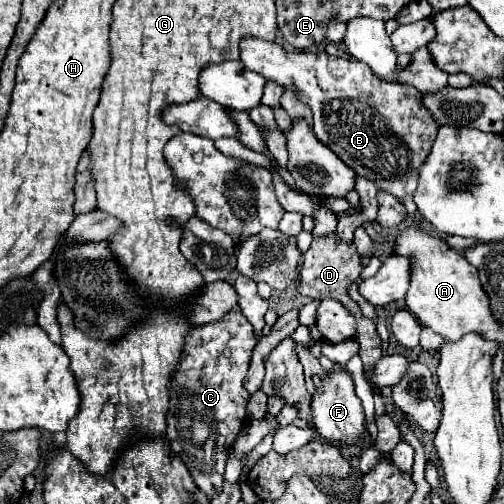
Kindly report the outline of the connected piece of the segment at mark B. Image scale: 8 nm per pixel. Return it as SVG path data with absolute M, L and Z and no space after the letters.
M245 38L241 46L241 62L245 68L261 74L265 80L273 80L283 88L293 86L295 96L305 102L313 112L313 132L315 136L333 150L349 168L353 168L359 176L373 180L375 186L383 192L393 194L395 198L413 196L419 182L419 168L427 160L427 154L437 136L437 122L433 114L423 106L423 94L413 86L387 82L377 78L367 64L357 60L343 60L339 56L331 56L323 52L287 52L283 46L275 42Z

